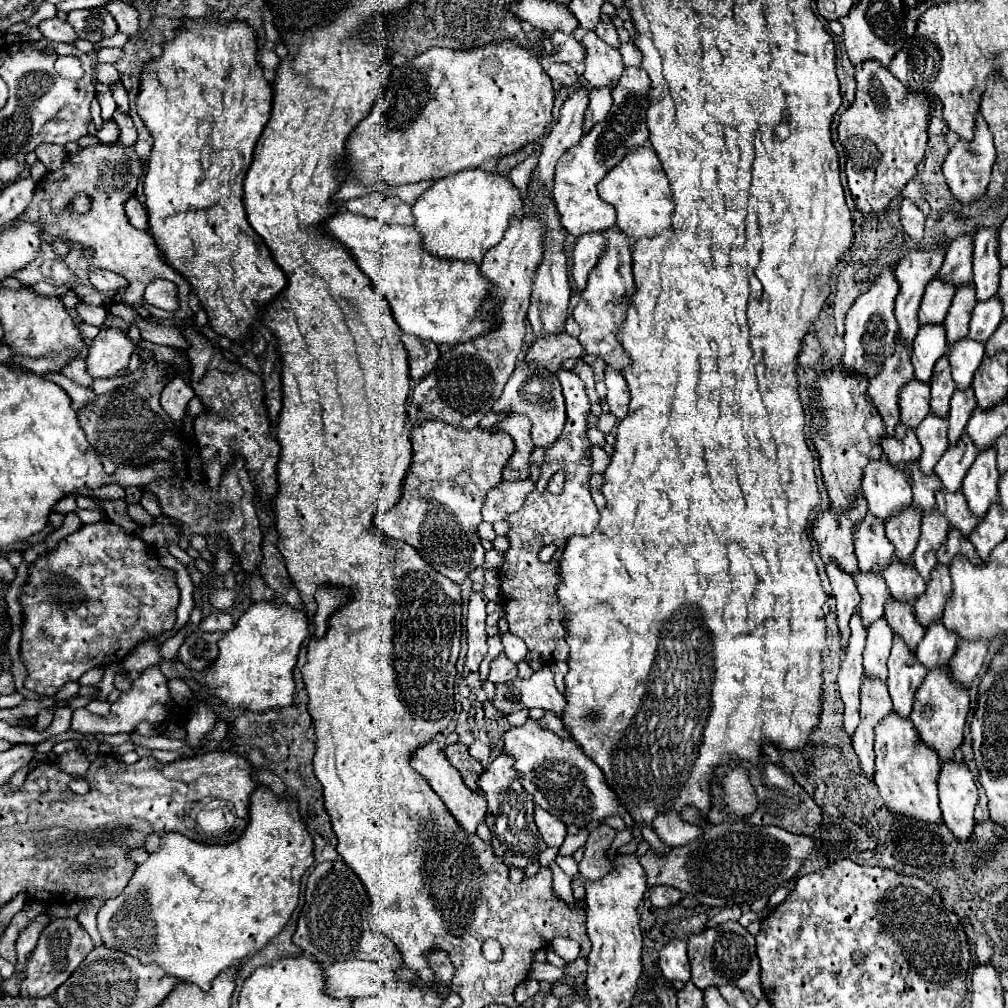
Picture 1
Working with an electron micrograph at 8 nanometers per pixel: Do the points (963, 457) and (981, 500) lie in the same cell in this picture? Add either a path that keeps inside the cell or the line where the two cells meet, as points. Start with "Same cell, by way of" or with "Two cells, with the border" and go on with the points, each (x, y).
Two cells, with the border (962, 489), (963, 480), (965, 479), (965, 476), (967, 475), (969, 468), (972, 467), (973, 462), (977, 459), (977, 454), (980, 451)

